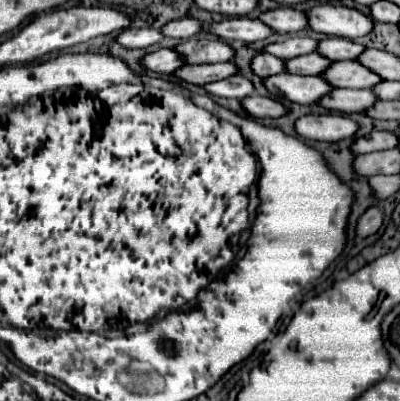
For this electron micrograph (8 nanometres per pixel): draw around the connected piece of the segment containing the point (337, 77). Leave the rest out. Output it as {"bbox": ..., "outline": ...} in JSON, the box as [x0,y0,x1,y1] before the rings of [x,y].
{"bbox":[323,61,383,89],"outline":[[[335,61],[327,69],[327,73],[323,73],[323,77],[335,87],[349,89],[373,89],[377,83],[383,81],[377,73],[373,73],[359,61]]]}

